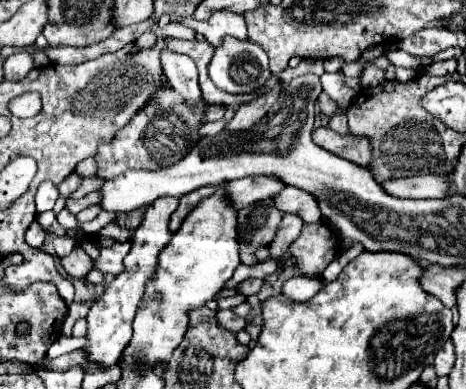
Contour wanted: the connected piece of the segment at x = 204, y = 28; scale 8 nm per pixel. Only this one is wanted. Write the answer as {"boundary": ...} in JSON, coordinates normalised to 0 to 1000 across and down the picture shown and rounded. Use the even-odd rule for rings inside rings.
{"boundary":[[[468,26],[442,57],[421,57],[414,46],[373,44],[367,36],[363,44],[367,57],[408,67],[421,87],[433,87],[455,118],[464,118],[464,108],[472,108],[472,98],[481,98],[481,87],[515,98],[515,103],[528,98],[524,41],[494,31],[494,26]]]}

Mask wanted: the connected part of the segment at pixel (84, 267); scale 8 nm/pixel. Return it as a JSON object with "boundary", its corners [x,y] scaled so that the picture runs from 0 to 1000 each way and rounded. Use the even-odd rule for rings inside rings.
{"boundary":[[[163,632],[146,658],[129,663],[129,679],[155,715],[180,715],[180,704],[197,694],[197,663],[172,632]]]}

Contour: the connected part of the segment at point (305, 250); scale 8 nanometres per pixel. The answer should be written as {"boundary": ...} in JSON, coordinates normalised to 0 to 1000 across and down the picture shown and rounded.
{"boundary":[[[695,571],[661,576],[661,596],[644,596],[622,638],[622,653],[639,668],[635,684],[665,715],[687,715],[695,689],[721,663],[721,648],[721,602]]]}

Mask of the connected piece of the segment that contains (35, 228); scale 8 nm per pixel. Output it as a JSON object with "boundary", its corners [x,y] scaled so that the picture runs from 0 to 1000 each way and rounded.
{"boundary":[[[73,566],[73,571],[60,581],[60,591],[56,591],[56,622],[60,622],[69,638],[90,643],[94,612],[99,612],[99,591],[82,576],[82,566]]]}

